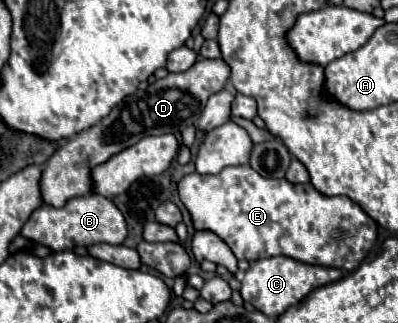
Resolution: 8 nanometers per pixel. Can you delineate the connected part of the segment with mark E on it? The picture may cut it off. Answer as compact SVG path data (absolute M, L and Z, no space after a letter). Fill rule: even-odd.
M228 166L214 176L202 176L198 172L180 180L180 200L192 214L196 230L212 230L234 252L238 260L260 260L272 256L290 256L306 264L334 266L340 270L354 270L360 260L372 250L378 238L378 224L362 212L362 208L348 196L324 196L310 182L292 184L286 178L264 178L252 166Z

